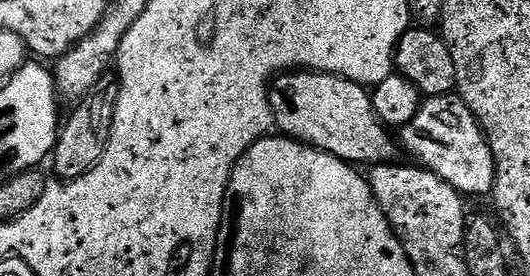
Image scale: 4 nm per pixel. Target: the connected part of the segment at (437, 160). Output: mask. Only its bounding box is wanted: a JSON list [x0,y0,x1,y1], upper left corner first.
[400,93,494,196]

